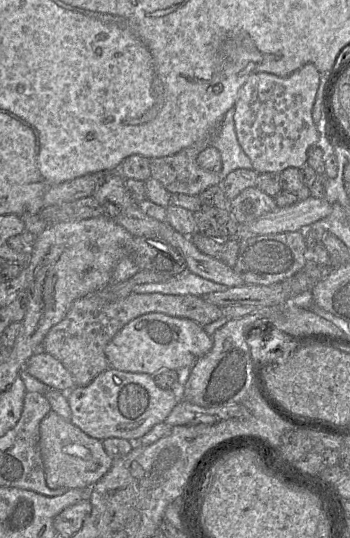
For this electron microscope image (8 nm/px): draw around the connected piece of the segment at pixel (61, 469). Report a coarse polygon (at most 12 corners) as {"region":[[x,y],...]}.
{"region":[[53,410],[40,424],[51,489],[92,487],[113,464],[101,440]]}

